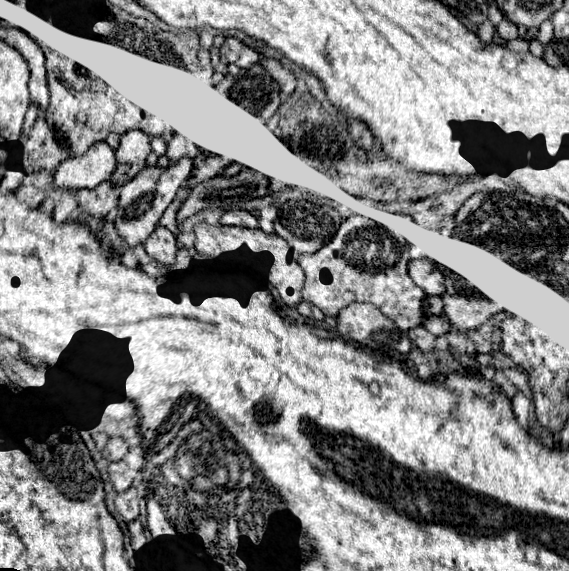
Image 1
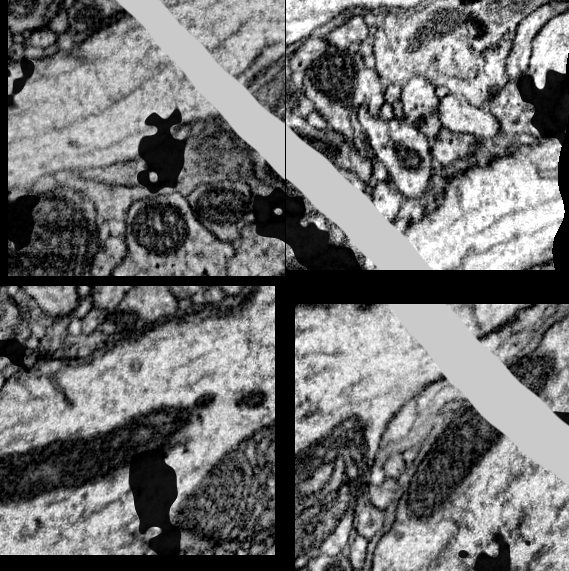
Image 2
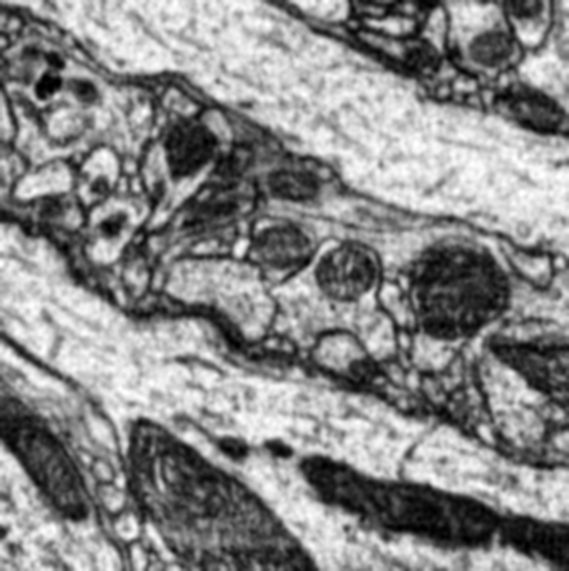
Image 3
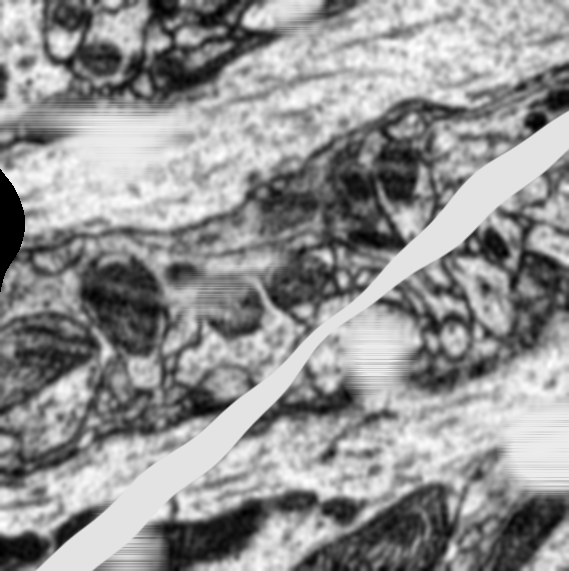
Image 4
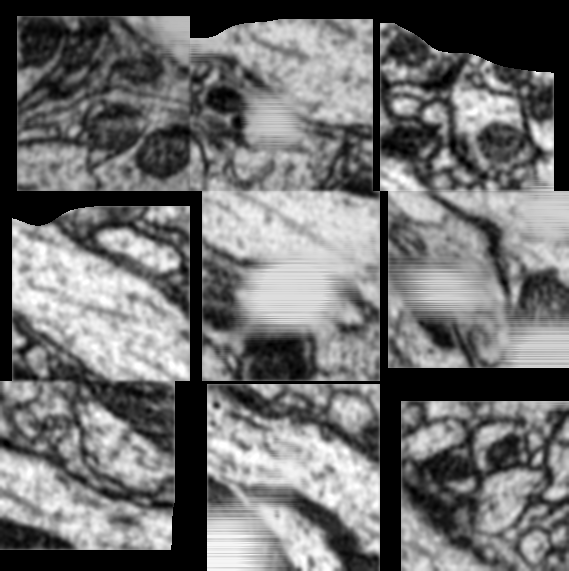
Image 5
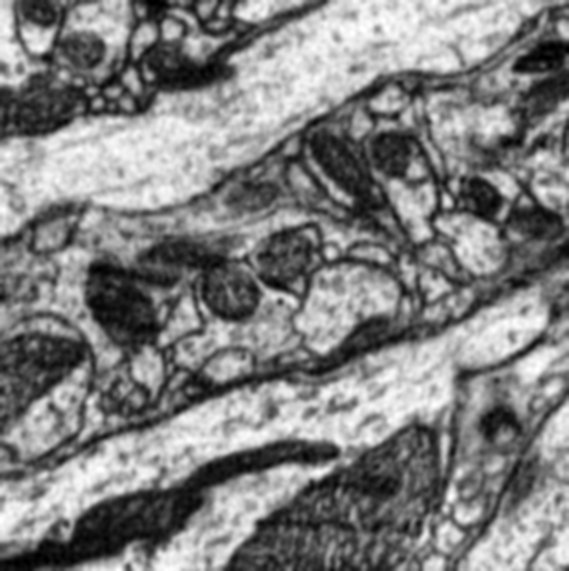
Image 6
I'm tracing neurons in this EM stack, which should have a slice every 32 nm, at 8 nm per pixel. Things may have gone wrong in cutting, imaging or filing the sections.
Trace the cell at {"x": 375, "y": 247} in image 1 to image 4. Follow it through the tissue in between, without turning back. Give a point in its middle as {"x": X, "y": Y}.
{"x": 237, "y": 326}

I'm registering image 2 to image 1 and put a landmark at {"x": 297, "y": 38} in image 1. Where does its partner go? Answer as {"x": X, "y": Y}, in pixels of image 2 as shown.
{"x": 292, "y": 22}

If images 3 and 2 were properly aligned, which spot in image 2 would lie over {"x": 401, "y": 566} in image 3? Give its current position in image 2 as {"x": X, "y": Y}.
{"x": 68, "y": 529}

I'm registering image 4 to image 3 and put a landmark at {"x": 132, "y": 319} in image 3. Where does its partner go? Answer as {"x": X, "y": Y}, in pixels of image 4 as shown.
{"x": 457, "y": 379}

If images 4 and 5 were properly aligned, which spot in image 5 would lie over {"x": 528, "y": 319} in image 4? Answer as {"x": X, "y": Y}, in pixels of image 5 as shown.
{"x": 466, "y": 510}

